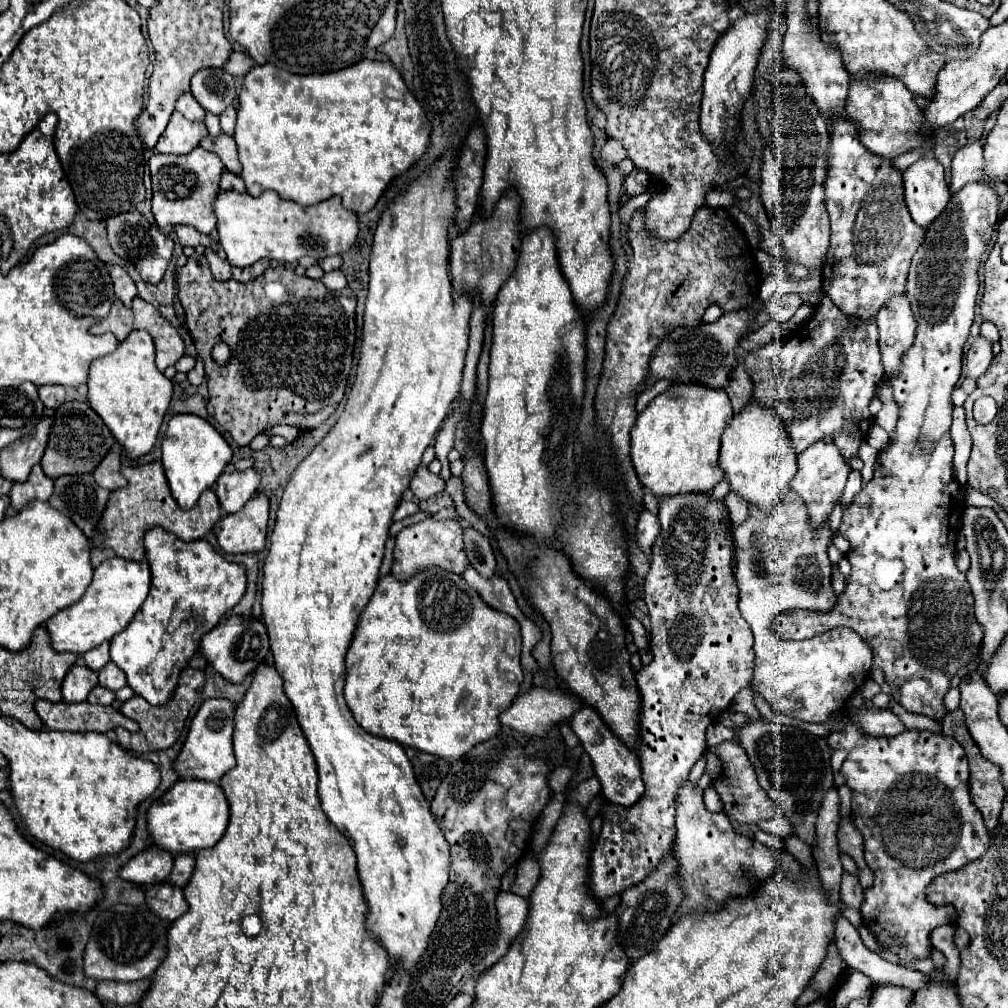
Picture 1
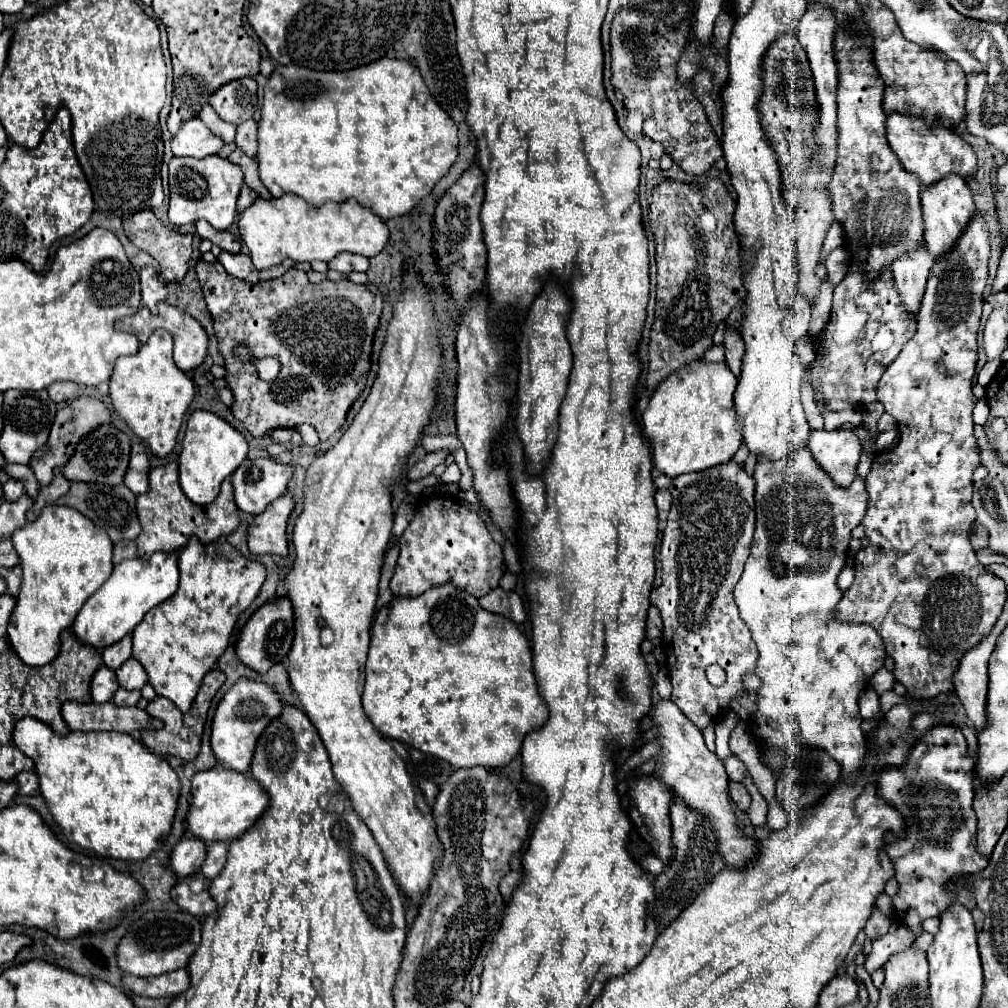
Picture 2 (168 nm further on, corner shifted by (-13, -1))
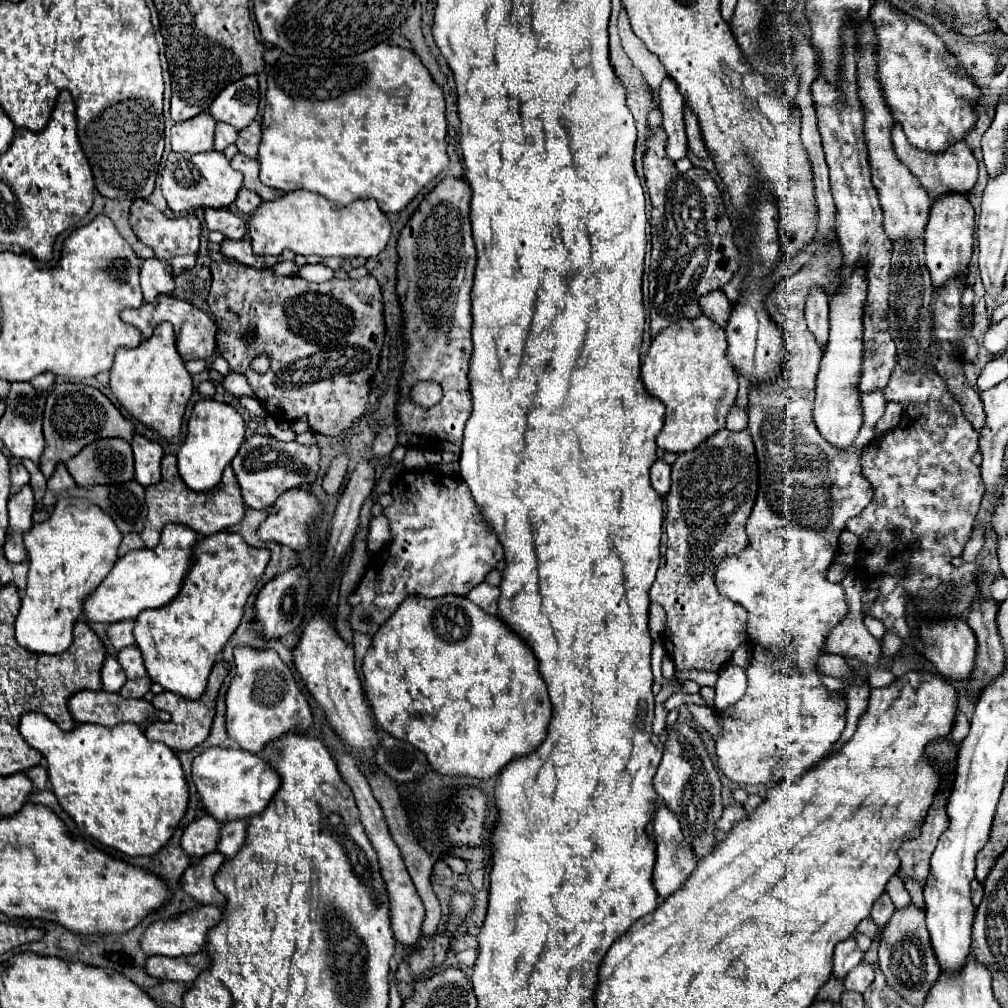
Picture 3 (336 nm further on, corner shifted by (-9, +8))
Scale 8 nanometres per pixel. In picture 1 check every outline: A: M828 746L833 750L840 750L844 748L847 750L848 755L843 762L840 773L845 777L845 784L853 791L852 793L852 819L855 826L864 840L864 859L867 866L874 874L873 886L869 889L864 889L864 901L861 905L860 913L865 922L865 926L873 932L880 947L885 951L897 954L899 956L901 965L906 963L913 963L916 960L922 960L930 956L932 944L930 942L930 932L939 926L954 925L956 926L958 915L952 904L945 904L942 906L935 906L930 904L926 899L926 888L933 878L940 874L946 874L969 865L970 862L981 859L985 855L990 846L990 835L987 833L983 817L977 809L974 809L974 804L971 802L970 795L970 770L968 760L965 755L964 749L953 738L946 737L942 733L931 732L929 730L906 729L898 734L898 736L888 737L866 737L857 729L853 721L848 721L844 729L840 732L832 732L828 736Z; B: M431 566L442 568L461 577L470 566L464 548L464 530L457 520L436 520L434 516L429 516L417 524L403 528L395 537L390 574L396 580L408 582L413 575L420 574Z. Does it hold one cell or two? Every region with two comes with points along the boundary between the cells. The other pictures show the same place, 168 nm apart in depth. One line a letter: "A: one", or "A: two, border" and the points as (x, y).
A: one
B: one

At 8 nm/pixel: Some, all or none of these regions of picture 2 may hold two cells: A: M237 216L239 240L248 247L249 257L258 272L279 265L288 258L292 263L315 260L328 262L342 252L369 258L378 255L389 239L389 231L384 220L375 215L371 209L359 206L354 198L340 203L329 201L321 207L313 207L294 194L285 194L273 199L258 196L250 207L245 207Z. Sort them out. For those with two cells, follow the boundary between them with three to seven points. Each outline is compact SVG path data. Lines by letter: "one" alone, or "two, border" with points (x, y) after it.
A: one

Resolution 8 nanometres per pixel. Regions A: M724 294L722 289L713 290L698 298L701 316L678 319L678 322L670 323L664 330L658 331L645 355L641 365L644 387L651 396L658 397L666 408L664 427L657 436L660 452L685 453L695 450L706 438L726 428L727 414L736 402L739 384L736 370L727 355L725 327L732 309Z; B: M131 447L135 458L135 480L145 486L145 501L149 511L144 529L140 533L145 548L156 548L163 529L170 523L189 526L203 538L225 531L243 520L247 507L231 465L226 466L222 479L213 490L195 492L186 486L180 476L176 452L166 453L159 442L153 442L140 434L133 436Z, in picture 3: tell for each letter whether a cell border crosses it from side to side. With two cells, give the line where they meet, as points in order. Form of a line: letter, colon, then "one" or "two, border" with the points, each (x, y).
A: two, border (701, 314), (704, 313), (724, 328)
B: two, border (166, 453), (160, 460), (161, 479), (157, 483), (145, 487)

